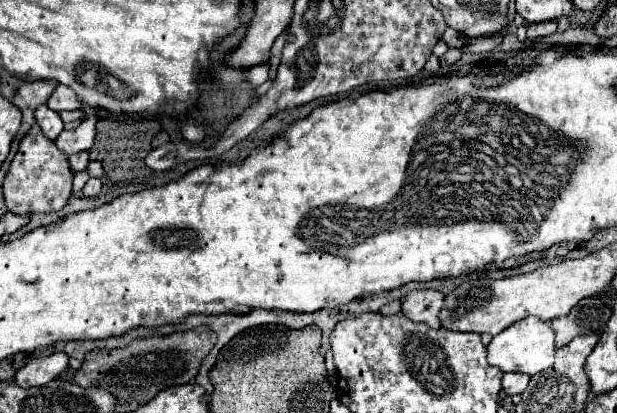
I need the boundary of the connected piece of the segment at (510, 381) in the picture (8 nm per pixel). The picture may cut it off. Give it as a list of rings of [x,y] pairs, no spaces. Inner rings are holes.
[[[508,372],[508,374],[504,374],[504,378],[502,378],[502,388],[504,388],[506,394],[514,396],[514,394],[522,394],[522,392],[526,390],[528,382],[530,382],[530,376],[528,376],[528,374]]]

